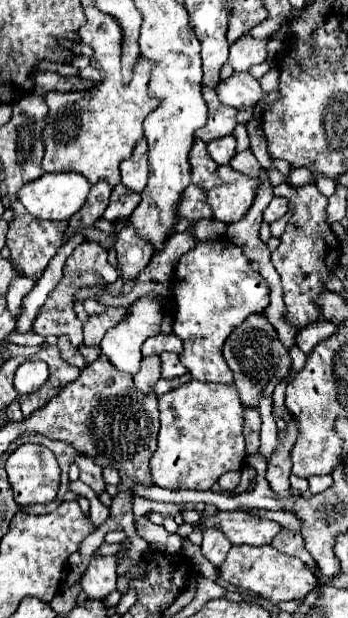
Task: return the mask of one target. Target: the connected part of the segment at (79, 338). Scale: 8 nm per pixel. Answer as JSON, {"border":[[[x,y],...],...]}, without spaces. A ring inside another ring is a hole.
{"border":[[[71,273],[69,277],[63,277],[55,291],[47,295],[47,301],[37,315],[33,323],[33,331],[39,335],[67,335],[71,339],[73,347],[79,347],[83,343],[83,329],[81,321],[75,317],[73,305],[75,295],[79,289],[91,287],[91,289],[107,289],[107,281],[99,273]]]}

